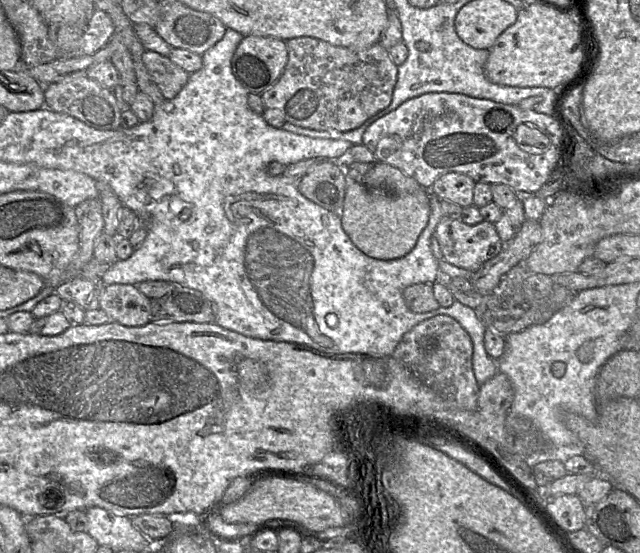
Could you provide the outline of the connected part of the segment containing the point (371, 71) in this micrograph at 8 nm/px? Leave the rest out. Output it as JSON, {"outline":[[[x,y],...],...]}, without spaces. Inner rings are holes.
{"outline":[[[297,37],[287,40],[286,45],[288,61],[285,69],[279,79],[261,94],[261,98],[265,109],[280,110],[288,123],[314,130],[349,131],[360,127],[390,105],[397,82],[398,66],[381,44],[356,49],[331,45],[313,37]]]}

